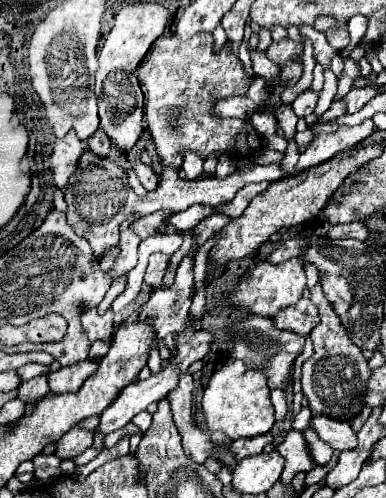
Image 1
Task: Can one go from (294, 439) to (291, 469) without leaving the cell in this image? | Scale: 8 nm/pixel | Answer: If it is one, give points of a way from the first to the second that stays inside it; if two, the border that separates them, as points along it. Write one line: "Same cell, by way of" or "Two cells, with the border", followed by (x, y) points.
Same cell, by way of (291, 454)

